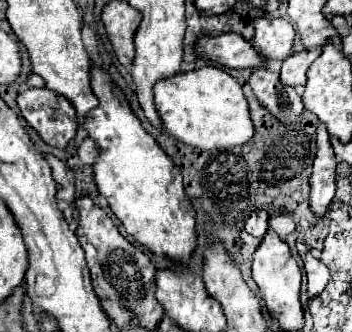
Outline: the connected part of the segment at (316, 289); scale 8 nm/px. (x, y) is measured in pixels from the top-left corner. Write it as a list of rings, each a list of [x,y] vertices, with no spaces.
[[[309,251],[301,253],[303,261],[305,261],[305,273],[307,273],[307,293],[309,293],[309,299],[319,295],[323,291],[323,287],[327,285],[329,281],[329,269],[319,263],[313,255],[309,255]]]

